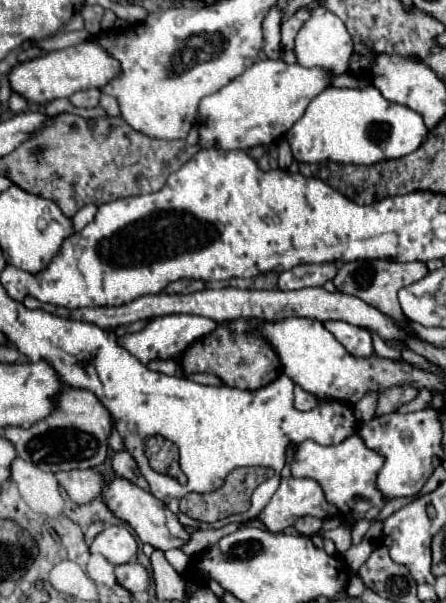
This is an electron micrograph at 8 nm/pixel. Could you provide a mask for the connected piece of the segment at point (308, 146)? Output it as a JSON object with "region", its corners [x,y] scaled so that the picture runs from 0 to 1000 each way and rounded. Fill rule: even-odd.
{"region":[[[738,141],[693,171],[679,194],[643,217],[643,234],[657,260],[675,270],[751,267],[836,274],[845,267],[895,264],[926,254],[953,234],[957,221],[962,217],[935,184],[868,167],[836,141],[818,148],[756,148]]]}

